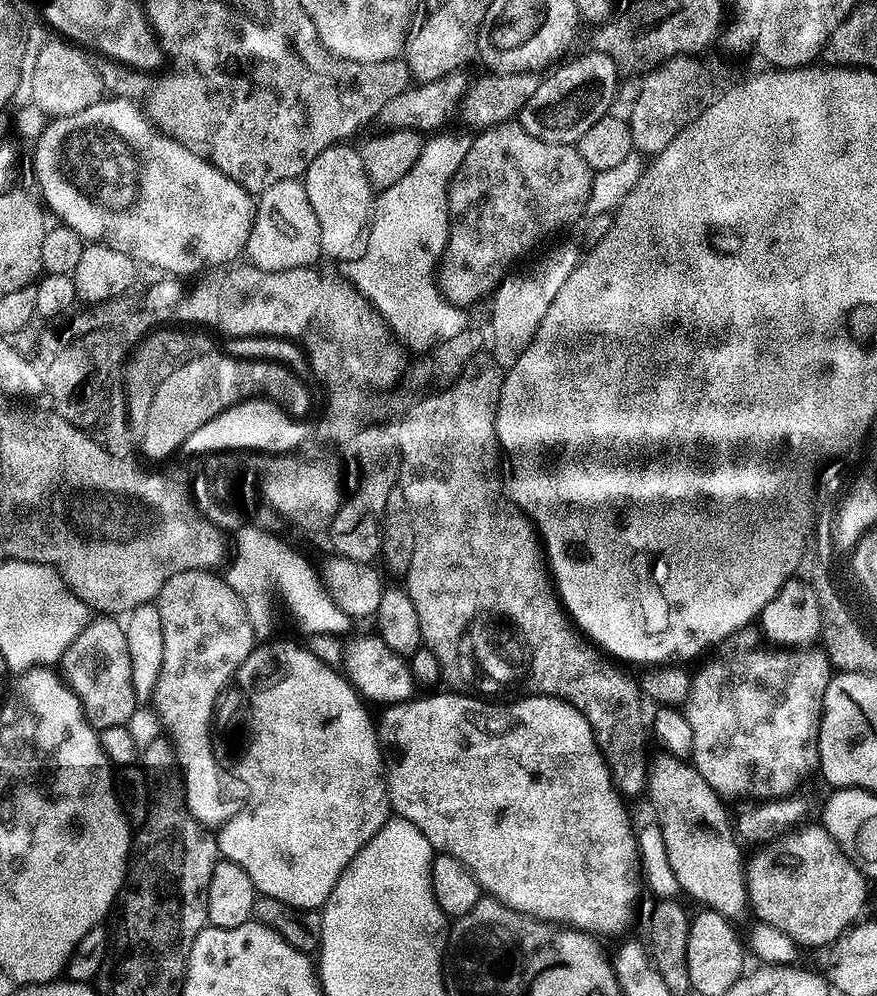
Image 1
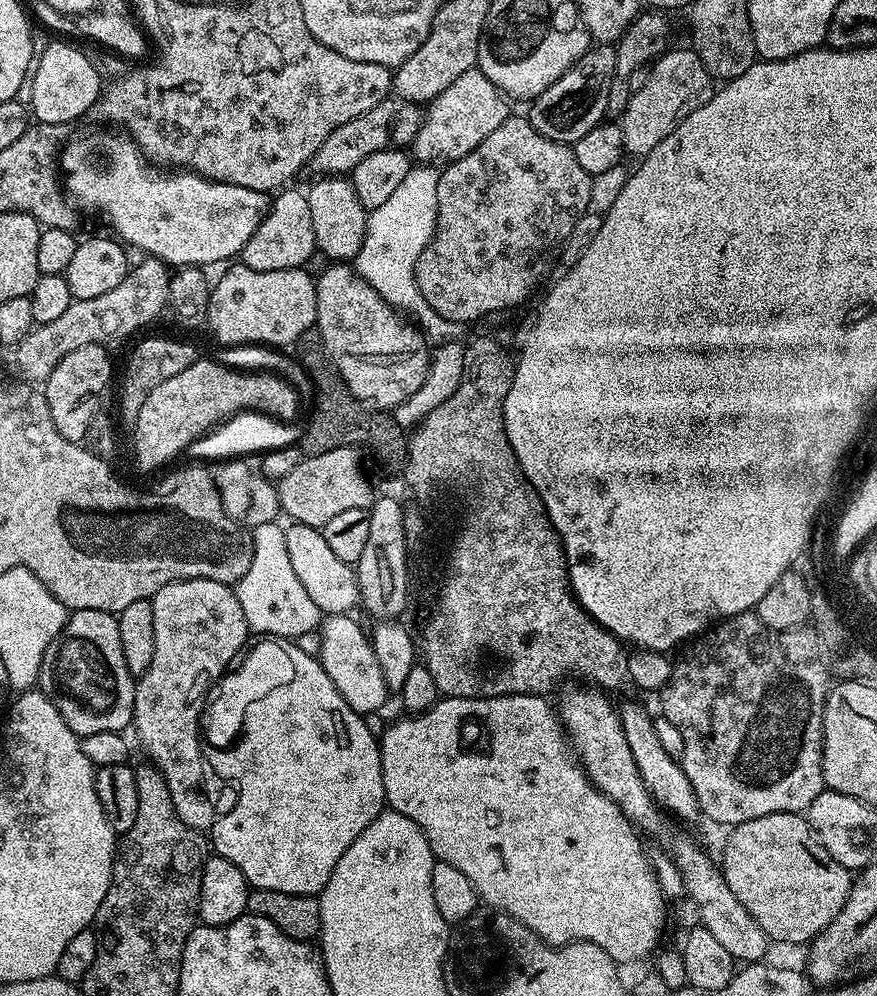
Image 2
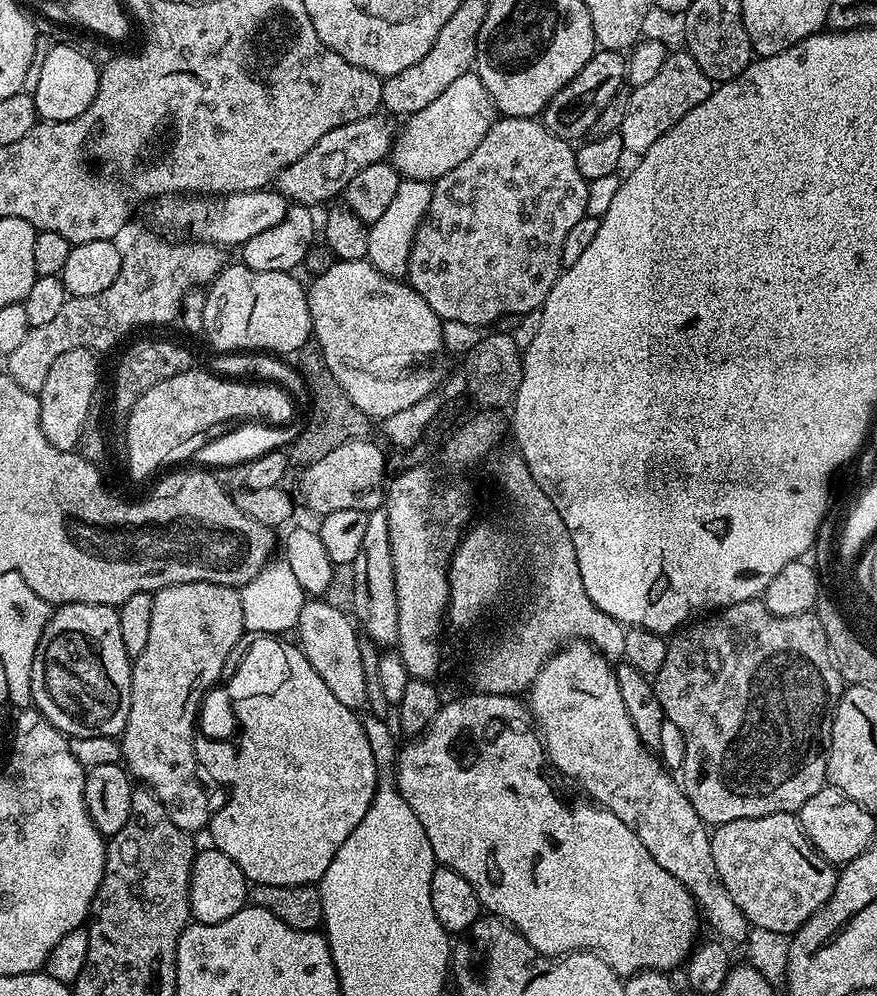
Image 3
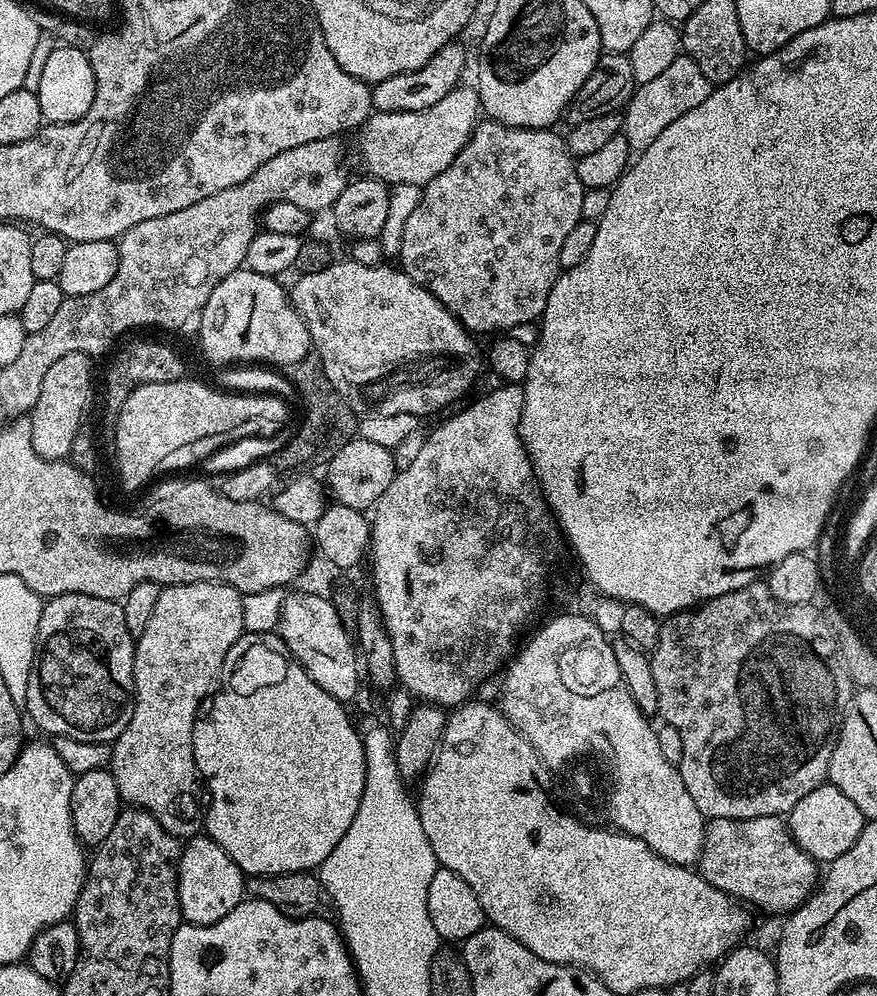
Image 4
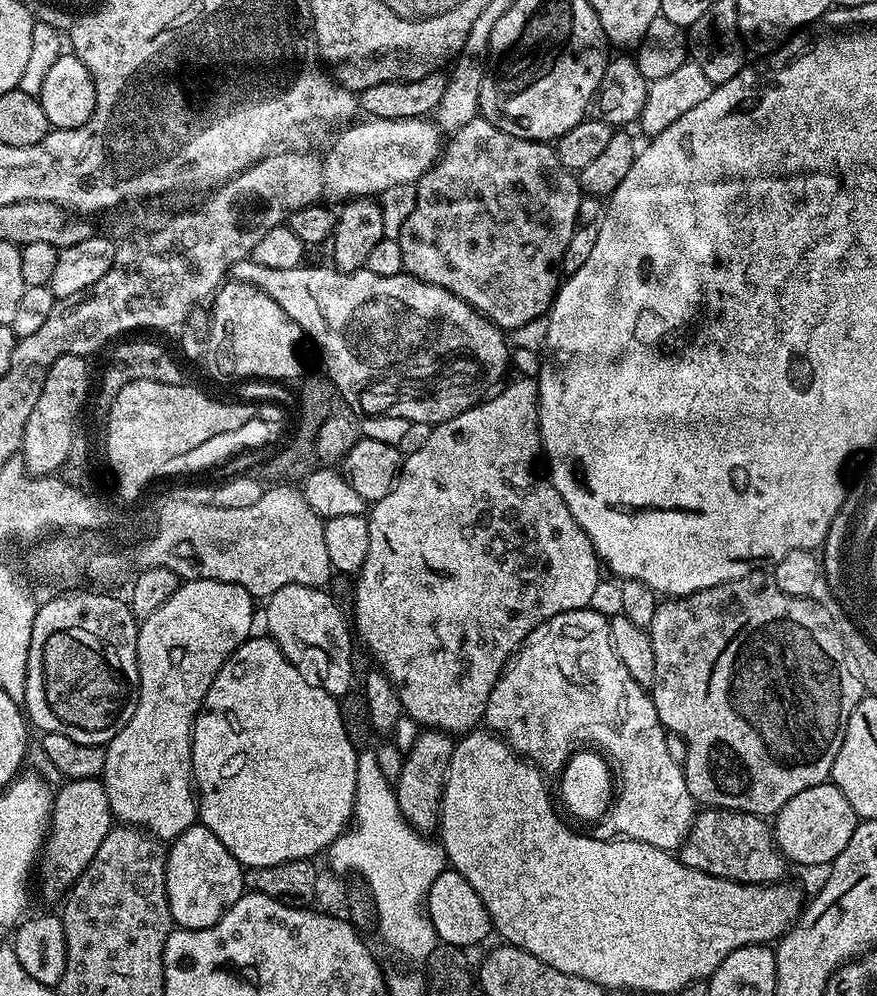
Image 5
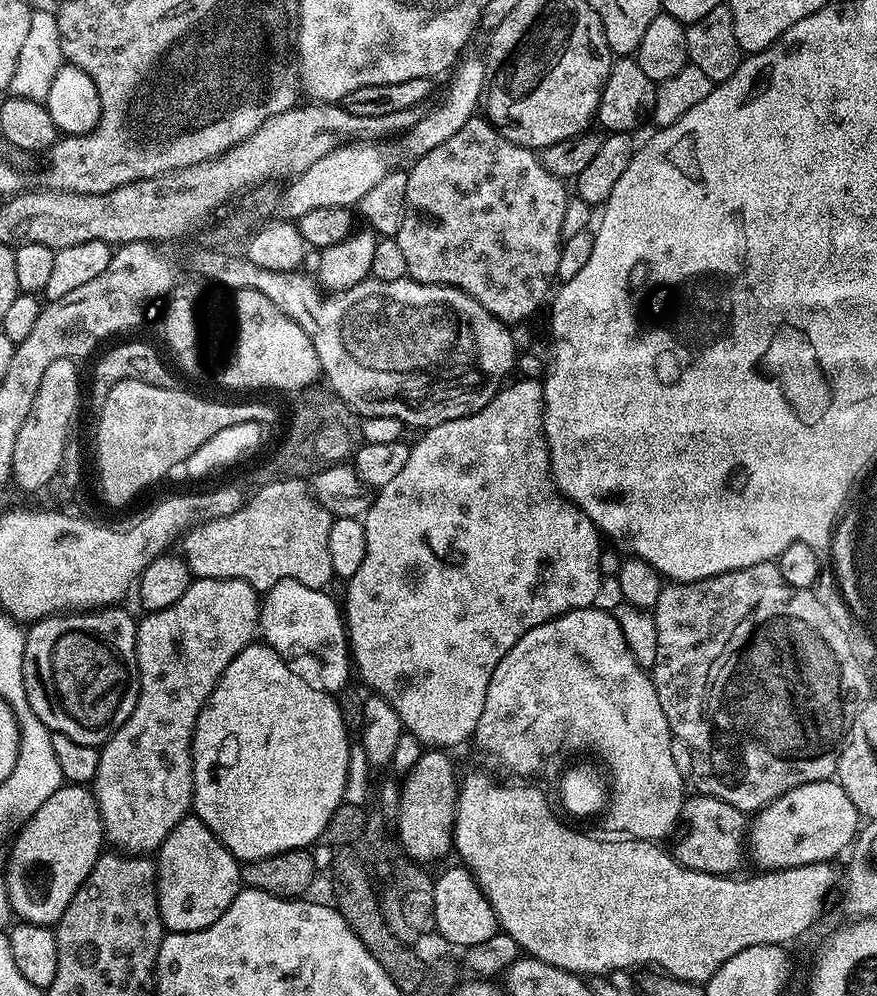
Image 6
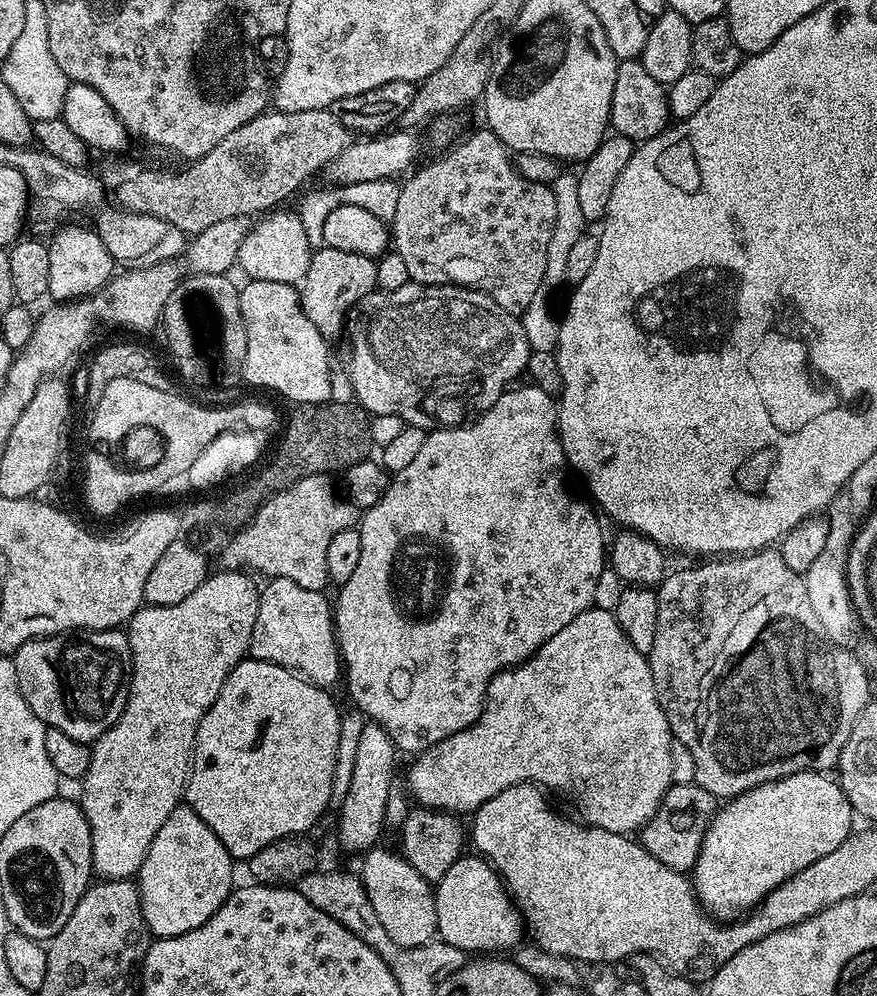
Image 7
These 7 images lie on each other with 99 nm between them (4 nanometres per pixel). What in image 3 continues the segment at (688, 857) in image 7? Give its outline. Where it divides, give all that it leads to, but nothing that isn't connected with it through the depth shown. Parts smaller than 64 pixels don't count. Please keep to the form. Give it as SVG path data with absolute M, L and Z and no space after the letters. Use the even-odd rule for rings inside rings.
M779 812L762 818L742 818L719 825L711 833L712 857L720 884L730 890L734 906L742 910L751 927L794 934L834 894L837 869L816 849L793 813Z

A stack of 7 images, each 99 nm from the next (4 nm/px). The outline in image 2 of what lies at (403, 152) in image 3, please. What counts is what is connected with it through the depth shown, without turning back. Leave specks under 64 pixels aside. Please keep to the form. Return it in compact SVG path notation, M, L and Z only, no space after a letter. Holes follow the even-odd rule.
M479 68L466 70L462 78L450 82L442 94L430 101L422 126L410 145L415 159L420 162L451 162L470 154L470 150L474 150L474 146L478 146L486 134L498 130L498 126L508 120L508 104L509 97L498 86L494 86L494 82L490 82L490 78L486 78L486 74L482 74Z

